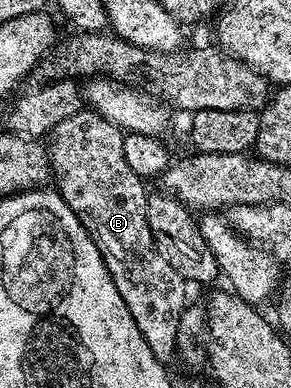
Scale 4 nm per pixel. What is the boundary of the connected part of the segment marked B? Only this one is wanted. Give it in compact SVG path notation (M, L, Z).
M80 109L79 113L61 120L61 124L57 124L57 128L51 131L51 166L56 181L59 180L59 195L63 197L65 204L69 204L69 208L73 208L77 220L81 220L83 227L91 233L91 239L103 251L103 265L111 273L117 292L121 292L121 300L125 300L125 308L129 308L137 328L141 328L145 344L149 344L155 359L164 364L171 364L177 358L177 326L181 324L181 312L189 304L189 286L155 246L153 232L149 232L149 220L145 220L145 204L149 190L148 187L143 187L146 186L144 179L140 178L137 172L133 172L133 168L129 168L129 163L125 161L123 136L124 131L95 113L94 109Z

